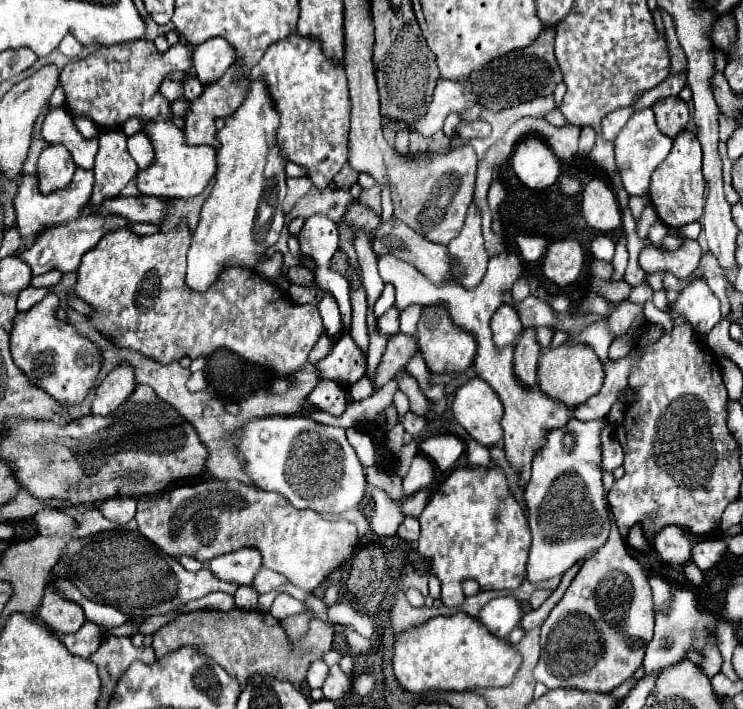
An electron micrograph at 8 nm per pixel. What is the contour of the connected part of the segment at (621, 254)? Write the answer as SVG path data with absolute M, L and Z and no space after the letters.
M623 234L617 244L615 244L615 256L613 256L613 266L615 266L615 272L613 272L613 280L621 280L623 278L623 272L627 268L627 234Z

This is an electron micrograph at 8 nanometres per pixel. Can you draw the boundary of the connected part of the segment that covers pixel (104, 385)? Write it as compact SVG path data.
M119 362L115 368L101 380L93 400L93 414L95 416L109 416L115 412L133 392L137 386L133 366L129 362Z

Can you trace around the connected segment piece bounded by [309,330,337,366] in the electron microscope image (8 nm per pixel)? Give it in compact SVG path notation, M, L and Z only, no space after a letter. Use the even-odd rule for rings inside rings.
M323 330L321 338L317 340L317 344L313 346L313 350L311 350L311 354L309 354L309 362L311 362L313 366L317 366L317 364L333 350L335 344L337 344L337 338L331 338L331 336L327 334L327 330Z

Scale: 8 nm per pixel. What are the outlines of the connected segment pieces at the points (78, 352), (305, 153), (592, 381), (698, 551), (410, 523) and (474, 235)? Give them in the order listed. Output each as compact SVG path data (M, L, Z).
M49 294L27 312L17 312L11 330L11 356L17 368L21 368L37 388L49 392L53 400L59 400L61 406L69 408L81 404L95 386L103 356L97 344L81 336L73 324L61 322L57 318L57 310L59 298Z
M291 34L287 40L273 44L263 60L251 70L251 76L265 76L269 86L269 94L275 100L275 106L281 114L281 128L279 128L279 144L287 158L295 164L301 164L309 170L309 180L321 190L329 186L341 166L347 162L347 136L349 136L349 92L347 92L347 78L345 70L339 60L327 58L321 42L309 36Z
M565 342L557 348L549 348L543 352L543 356L539 358L539 366L537 366L537 378L539 378L539 388L543 392L547 392L549 396L559 398L561 402L575 408L599 392L605 372L603 372L603 364L599 362L597 354L593 352L593 348L589 348L585 344Z
M705 540L705 542L699 542L693 546L691 560L697 568L707 570L717 564L717 560L723 556L725 550L727 550L727 546L723 540Z
M407 516L403 520L403 524L399 526L399 530L397 530L397 536L407 540L407 542L415 542L419 538L419 522L417 522L417 518Z
M471 202L461 234L449 242L449 254L455 260L453 274L465 288L475 288L487 270L487 252L481 236L481 208Z

